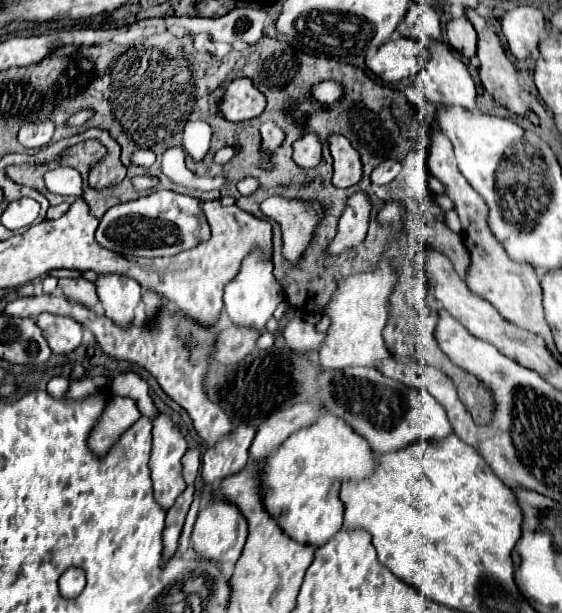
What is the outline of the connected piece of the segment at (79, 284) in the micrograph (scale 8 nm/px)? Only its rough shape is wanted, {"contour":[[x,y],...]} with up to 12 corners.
{"contour":[[83,277],[59,279],[61,293],[85,307],[97,305],[95,285]]}

